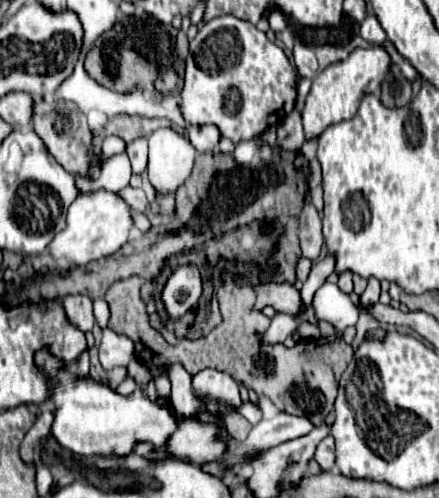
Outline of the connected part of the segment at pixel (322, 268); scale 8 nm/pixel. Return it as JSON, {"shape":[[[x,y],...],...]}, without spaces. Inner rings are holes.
{"shape":[[[323,255],[321,259],[317,259],[311,267],[311,273],[307,277],[307,281],[303,283],[303,289],[301,289],[301,311],[303,313],[305,309],[313,307],[313,297],[315,297],[315,291],[325,283],[325,279],[333,273],[333,267],[335,267],[335,259],[329,257],[329,255]]]}

